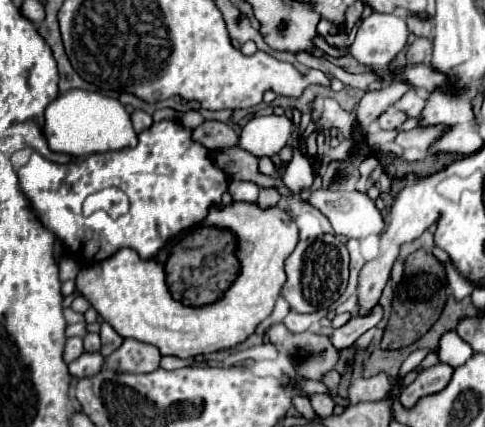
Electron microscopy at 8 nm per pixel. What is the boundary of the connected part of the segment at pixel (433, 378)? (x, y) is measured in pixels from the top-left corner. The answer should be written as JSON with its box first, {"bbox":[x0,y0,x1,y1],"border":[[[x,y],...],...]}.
{"bbox":[400,363,452,407],"border":[[[438,363],[430,369],[424,369],[402,393],[400,393],[400,403],[404,407],[412,407],[420,397],[424,395],[430,395],[430,393],[436,393],[436,391],[442,391],[446,385],[448,385],[448,379],[452,377],[452,367],[450,365],[444,365],[444,363]]]}

